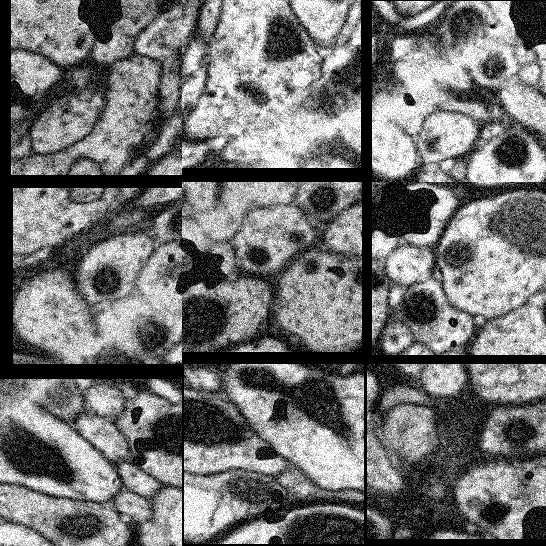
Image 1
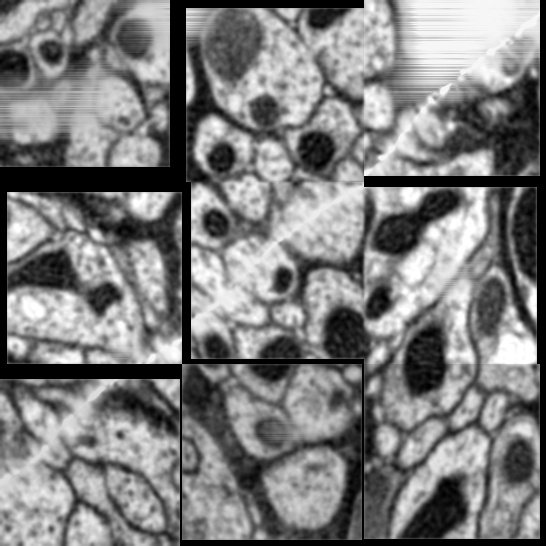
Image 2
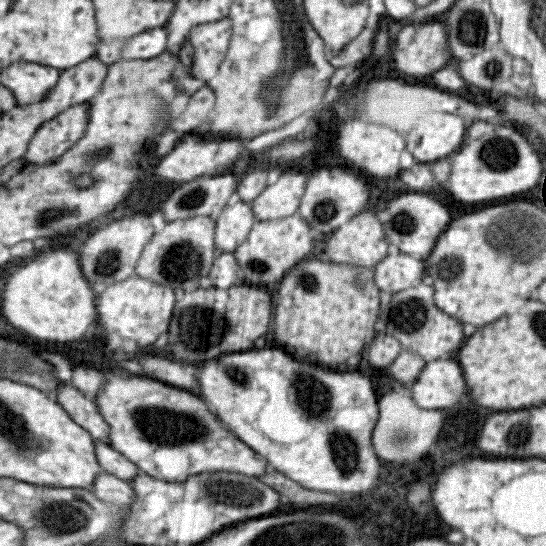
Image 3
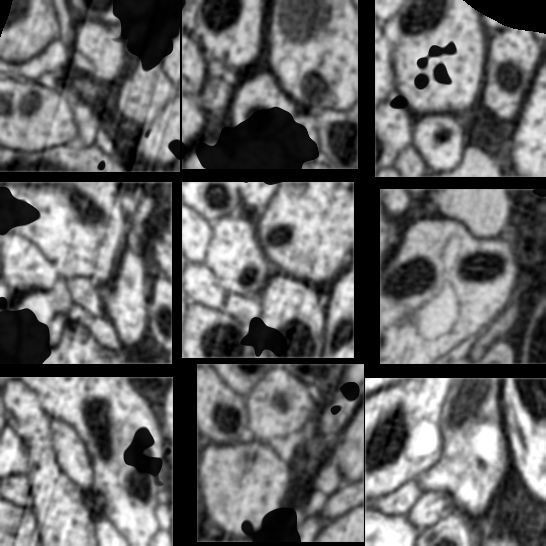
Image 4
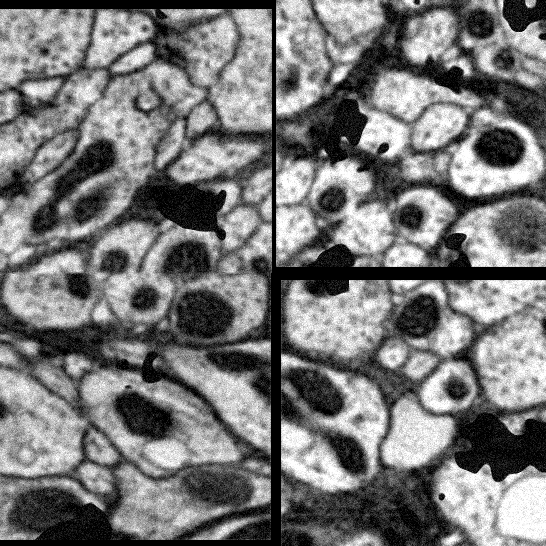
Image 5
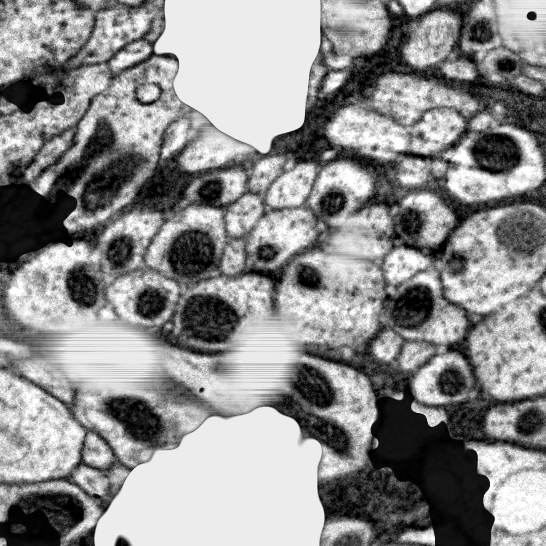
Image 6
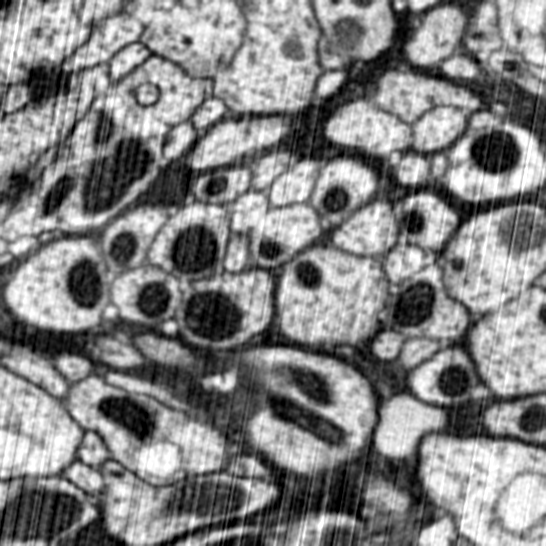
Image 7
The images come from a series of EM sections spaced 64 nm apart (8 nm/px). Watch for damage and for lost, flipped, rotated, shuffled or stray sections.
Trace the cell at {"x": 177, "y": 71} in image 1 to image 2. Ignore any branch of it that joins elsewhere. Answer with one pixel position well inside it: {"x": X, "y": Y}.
{"x": 40, "y": 416}

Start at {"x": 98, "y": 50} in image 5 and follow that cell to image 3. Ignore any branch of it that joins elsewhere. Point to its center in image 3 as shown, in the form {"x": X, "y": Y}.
{"x": 122, "y": 15}

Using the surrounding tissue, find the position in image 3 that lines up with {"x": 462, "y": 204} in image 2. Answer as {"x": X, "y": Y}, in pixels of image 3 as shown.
{"x": 340, "y": 468}

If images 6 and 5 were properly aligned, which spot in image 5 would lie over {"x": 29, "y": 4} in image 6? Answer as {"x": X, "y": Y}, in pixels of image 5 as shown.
{"x": 27, "y": 13}

